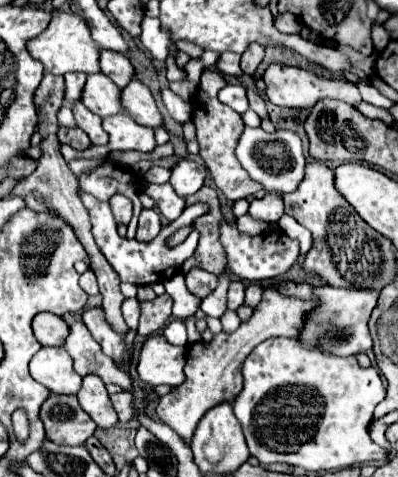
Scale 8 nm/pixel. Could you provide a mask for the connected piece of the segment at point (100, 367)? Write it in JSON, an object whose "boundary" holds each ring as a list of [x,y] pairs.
{"boundary":[[[82,322],[70,326],[64,348],[72,356],[74,368],[80,376],[98,374],[106,384],[118,384],[124,390],[132,390],[130,376],[118,366],[114,366],[114,360],[102,352],[100,344],[92,338],[92,334]]]}

